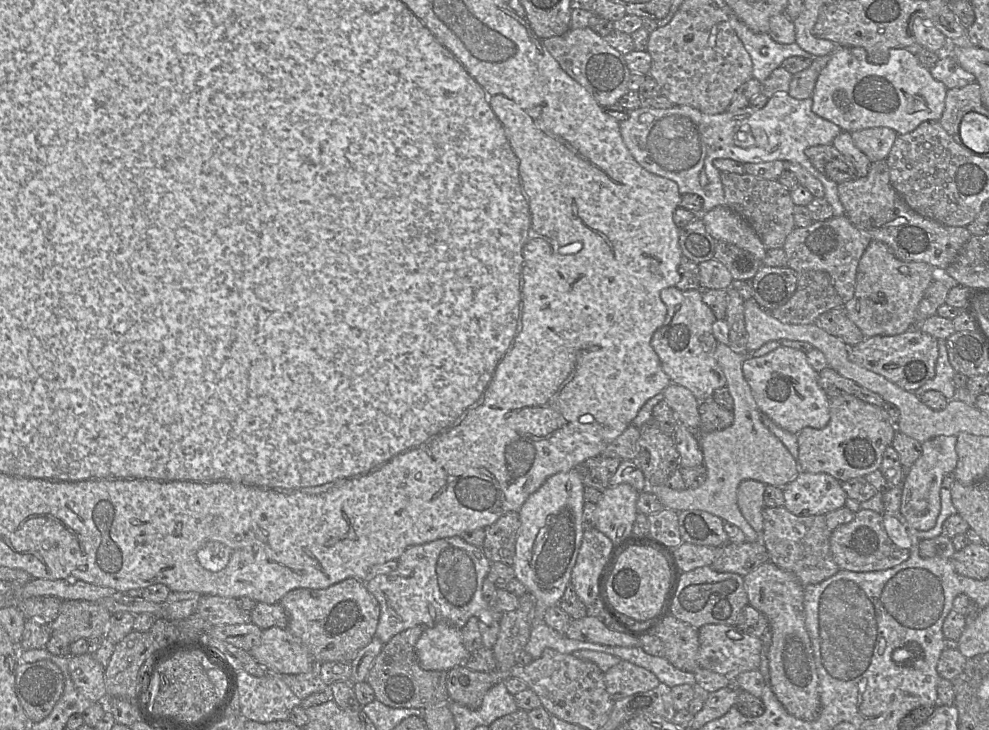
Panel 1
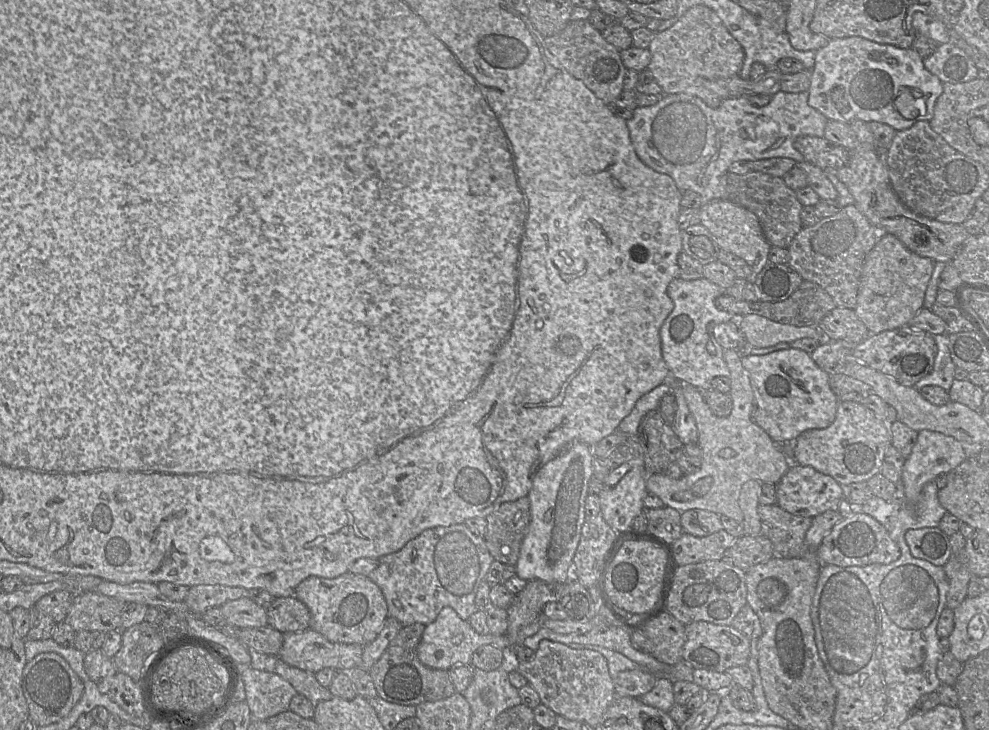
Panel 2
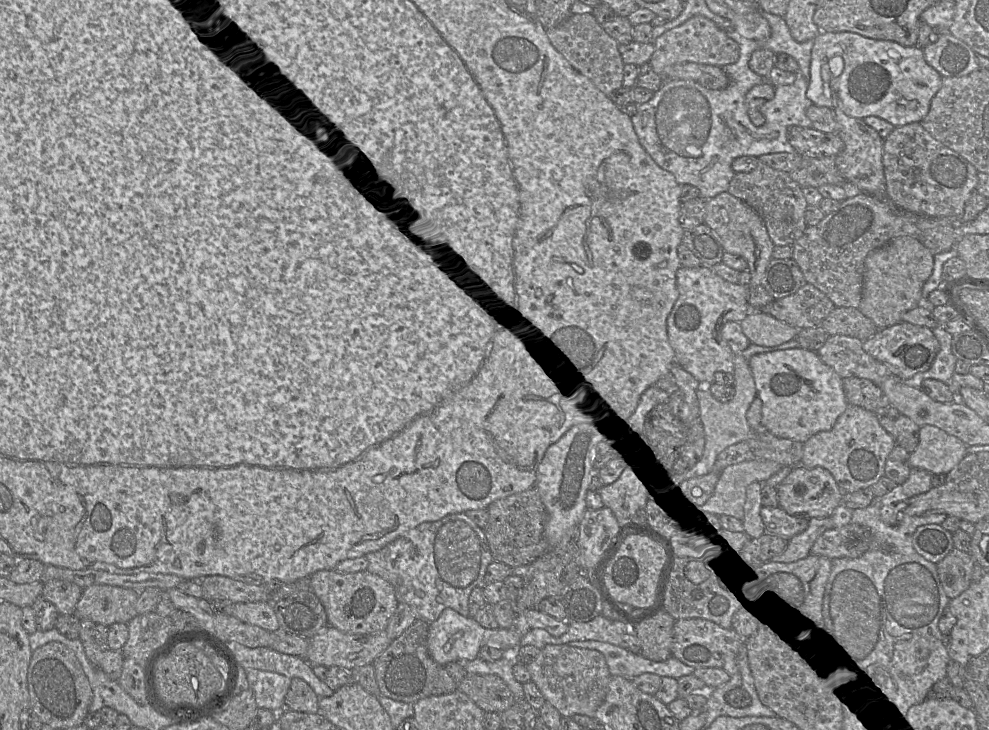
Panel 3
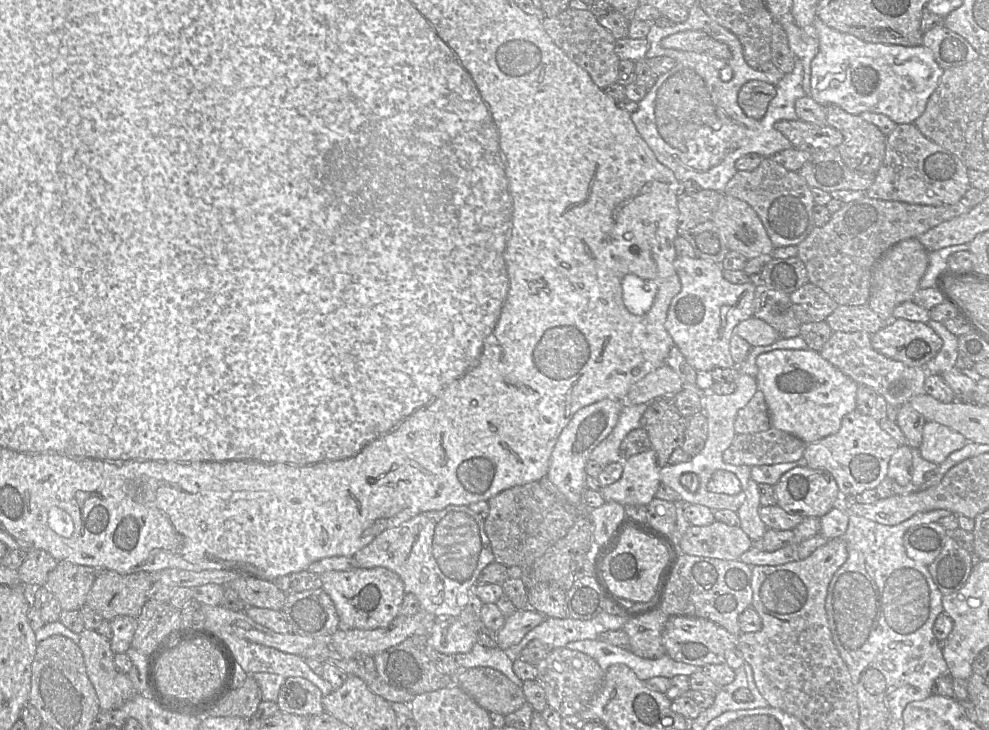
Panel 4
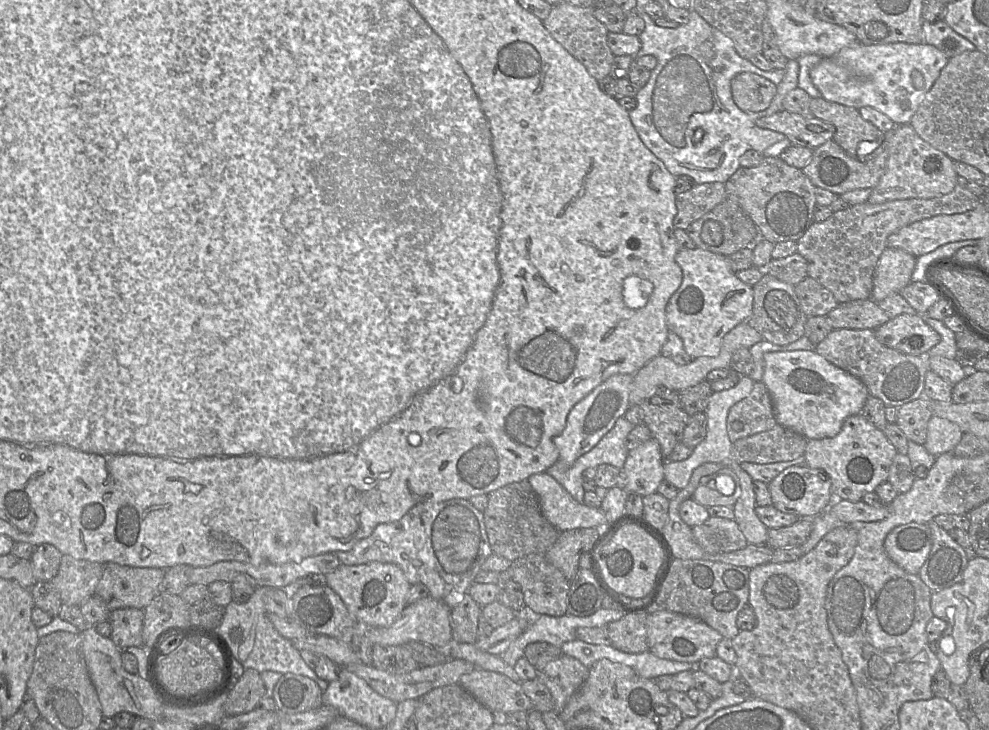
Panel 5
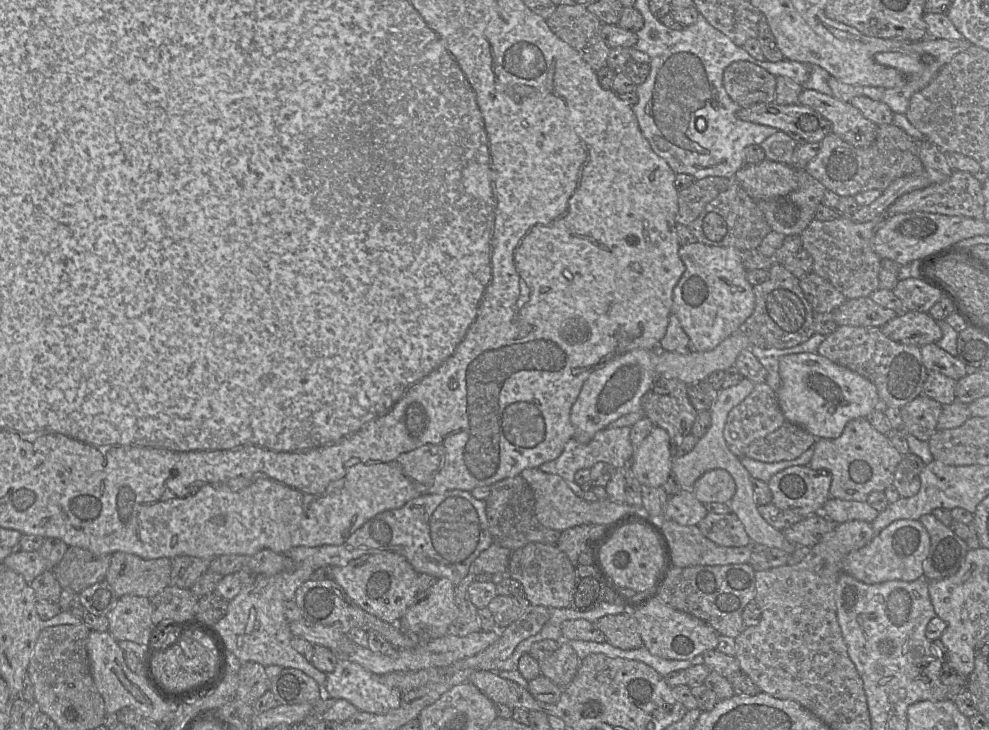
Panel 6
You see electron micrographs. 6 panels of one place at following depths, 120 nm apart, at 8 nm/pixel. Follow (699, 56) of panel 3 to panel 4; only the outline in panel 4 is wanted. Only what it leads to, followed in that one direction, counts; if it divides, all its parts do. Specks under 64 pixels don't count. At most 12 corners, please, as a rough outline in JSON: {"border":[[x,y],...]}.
{"border":[[686,30],[661,40],[668,49],[732,56],[725,43],[700,30]]}

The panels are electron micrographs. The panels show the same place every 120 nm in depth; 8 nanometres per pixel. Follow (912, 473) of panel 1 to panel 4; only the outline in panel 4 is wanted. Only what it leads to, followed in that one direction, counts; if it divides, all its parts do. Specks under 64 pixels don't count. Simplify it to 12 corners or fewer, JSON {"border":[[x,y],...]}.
{"border":[[926,421],[918,450],[939,465],[966,443],[962,434]]}

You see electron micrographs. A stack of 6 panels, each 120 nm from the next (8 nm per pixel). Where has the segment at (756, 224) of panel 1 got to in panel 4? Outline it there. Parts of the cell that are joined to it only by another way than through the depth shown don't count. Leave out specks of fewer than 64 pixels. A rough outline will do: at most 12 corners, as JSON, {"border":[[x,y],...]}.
{"border":[[771,157],[724,194],[749,204],[775,247],[816,227],[810,186]]}

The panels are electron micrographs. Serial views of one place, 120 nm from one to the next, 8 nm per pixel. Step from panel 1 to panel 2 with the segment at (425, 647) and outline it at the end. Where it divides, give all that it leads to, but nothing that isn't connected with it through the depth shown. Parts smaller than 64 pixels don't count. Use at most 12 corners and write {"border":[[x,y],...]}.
{"border":[[451,607],[427,625],[417,647],[426,667],[469,665],[484,645],[504,635],[479,634]]}

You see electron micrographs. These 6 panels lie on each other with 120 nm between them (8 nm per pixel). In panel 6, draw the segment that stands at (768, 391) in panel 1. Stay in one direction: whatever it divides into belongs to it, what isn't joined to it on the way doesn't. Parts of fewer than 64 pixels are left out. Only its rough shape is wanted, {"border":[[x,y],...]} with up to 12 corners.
{"border":[[818,353],[779,360],[786,421],[818,438],[881,405],[864,376]]}

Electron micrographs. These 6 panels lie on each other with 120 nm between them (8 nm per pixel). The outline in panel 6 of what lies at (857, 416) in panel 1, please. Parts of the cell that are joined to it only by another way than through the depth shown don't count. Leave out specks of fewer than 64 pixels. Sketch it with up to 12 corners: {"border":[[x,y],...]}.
{"border":[[865,417],[818,438],[808,466],[830,497],[866,501],[903,455]]}

